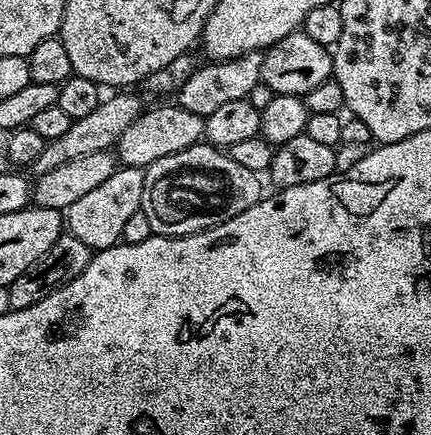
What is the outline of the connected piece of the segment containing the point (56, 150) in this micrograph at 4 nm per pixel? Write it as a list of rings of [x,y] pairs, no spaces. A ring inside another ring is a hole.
[[[123,89],[118,93],[108,94],[111,96],[108,99],[106,96],[97,105],[97,109],[93,109],[93,113],[73,119],[62,137],[46,140],[41,149],[41,157],[37,157],[33,164],[34,174],[44,175],[49,173],[49,169],[57,169],[57,165],[65,165],[65,161],[73,161],[77,157],[86,157],[88,153],[111,151],[118,144],[121,133],[125,133],[125,129],[129,129],[129,125],[133,125],[133,121],[137,121],[137,117],[145,110],[144,96],[134,95],[133,92],[131,89]]]

